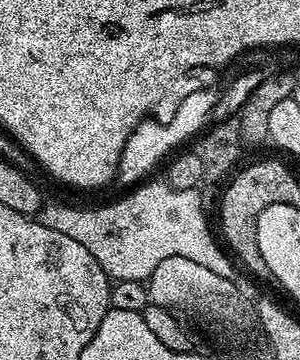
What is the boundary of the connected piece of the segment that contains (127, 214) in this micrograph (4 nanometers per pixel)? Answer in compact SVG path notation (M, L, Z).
M164 181L150 182L141 182L127 192L129 195L125 199L109 207L88 207L79 211L76 207L45 206L38 218L42 225L58 229L58 233L66 233L66 237L74 237L74 241L86 245L86 249L90 249L90 257L102 265L112 281L143 280L150 270L148 255L190 257L190 261L198 261L198 265L206 265L206 269L214 269L214 273L231 276L233 260L218 242L214 231L212 236L208 228L204 203L199 195L201 192L196 189L179 191Z

